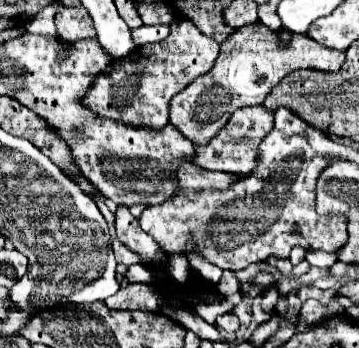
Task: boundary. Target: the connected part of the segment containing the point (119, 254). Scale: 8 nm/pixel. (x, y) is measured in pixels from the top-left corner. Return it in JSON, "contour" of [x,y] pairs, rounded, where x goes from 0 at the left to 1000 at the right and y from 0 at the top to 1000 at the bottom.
{"contour":[[[318,690],[318,695],[312,695],[312,718],[318,718],[323,747],[329,747],[329,753],[340,753],[340,759],[373,759],[373,753],[390,753],[384,730],[373,730],[368,718],[357,718],[357,713],[351,713],[345,701],[334,701],[329,690]]]}

